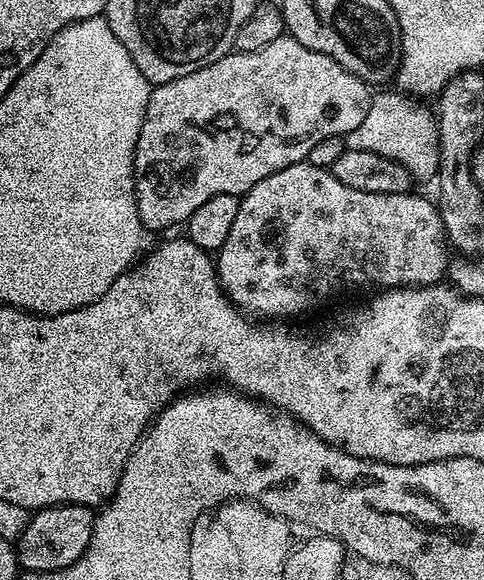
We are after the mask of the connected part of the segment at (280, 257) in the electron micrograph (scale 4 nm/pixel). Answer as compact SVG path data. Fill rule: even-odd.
M301 163L286 167L282 171L274 171L274 175L266 175L262 183L254 183L254 187L250 187L250 191L240 197L238 216L234 218L226 243L222 243L222 247L215 254L214 264L220 288L237 309L256 319L288 319L284 317L296 317L299 313L308 313L311 309L318 308L323 301L330 300L335 293L340 293L343 289L368 289L371 285L377 285L375 288L383 291L397 287L435 285L445 280L449 260L450 246L444 236L444 224L440 218L439 208L433 202L431 205L426 198L419 197L416 191L400 194L371 194L368 191L356 191L336 179L331 169L319 169Z

